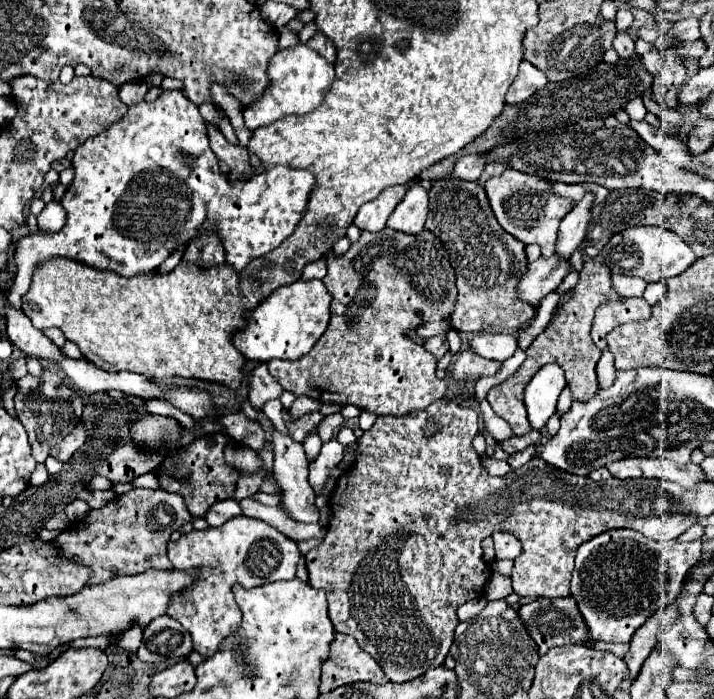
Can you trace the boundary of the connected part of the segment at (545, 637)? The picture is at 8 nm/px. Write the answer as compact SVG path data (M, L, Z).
M573 597L563 599L535 599L523 607L519 607L519 619L527 627L529 635L535 639L539 647L539 655L545 655L551 647L561 647L569 643L581 643L587 637L587 629L583 629L583 617L579 617L575 609Z

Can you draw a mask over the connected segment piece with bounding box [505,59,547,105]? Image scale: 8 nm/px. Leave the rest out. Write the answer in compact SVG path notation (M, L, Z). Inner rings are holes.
M521 61L519 65L519 73L515 77L515 81L511 83L507 95L505 95L505 101L509 105L515 105L515 103L523 103L527 101L535 91L543 89L547 85L547 77L529 61Z

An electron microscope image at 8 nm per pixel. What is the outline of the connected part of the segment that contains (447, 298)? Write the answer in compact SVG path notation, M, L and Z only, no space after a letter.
M385 227L377 233L361 231L359 241L355 241L347 253L335 255L333 249L329 249L325 259L327 275L323 283L333 297L329 327L311 353L293 361L269 361L269 373L277 383L293 395L305 393L321 403L355 403L379 417L409 415L439 401L447 391L447 381L435 377L437 359L415 341L415 329L421 323L443 321L443 317L449 317L457 297L455 273L443 243L427 229L419 235L407 235Z

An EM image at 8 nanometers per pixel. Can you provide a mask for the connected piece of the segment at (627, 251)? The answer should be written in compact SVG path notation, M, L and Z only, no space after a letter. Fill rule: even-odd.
M639 225L613 235L603 247L601 255L605 257L605 265L611 269L611 273L641 277L645 281L665 281L669 277L677 277L697 259L693 249L677 233L655 225Z

